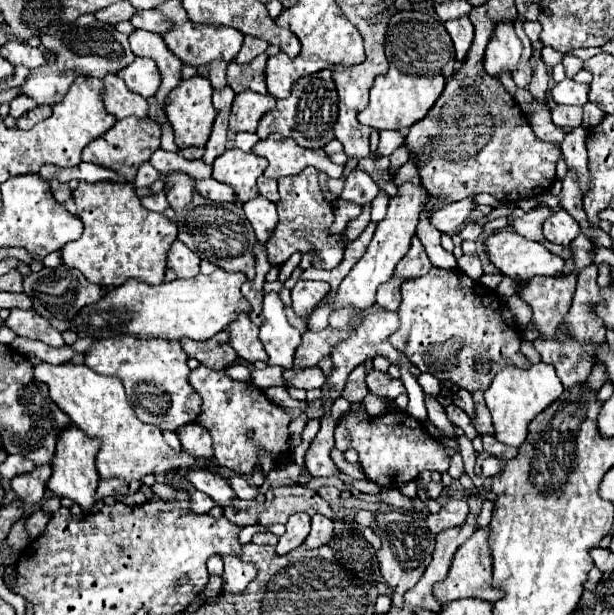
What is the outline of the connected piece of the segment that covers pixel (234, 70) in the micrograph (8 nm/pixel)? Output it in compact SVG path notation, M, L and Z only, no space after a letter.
M259 54L253 62L249 64L237 64L231 62L227 66L227 84L233 88L235 94L243 90L255 90L257 94L267 94L265 88L265 62L267 54Z

